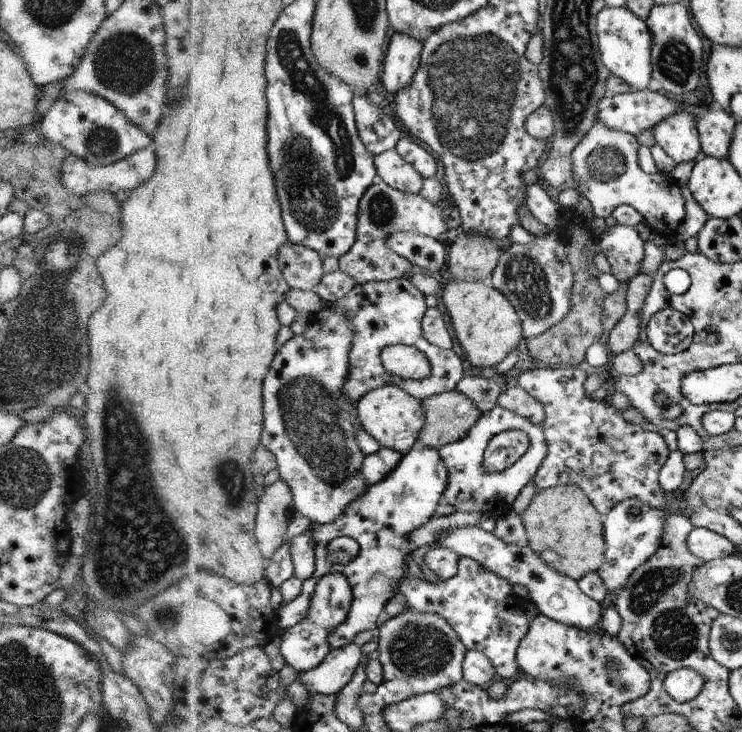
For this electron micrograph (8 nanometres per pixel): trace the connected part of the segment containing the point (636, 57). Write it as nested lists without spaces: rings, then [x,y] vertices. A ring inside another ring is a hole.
[[[605,6],[596,20],[599,51],[612,75],[624,78],[634,91],[647,90],[652,80],[651,31],[647,23],[628,7]]]

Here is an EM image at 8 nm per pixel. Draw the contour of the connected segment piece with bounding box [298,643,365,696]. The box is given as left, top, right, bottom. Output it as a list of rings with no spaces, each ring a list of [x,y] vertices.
[[[355,643],[332,649],[320,666],[300,673],[298,682],[302,682],[311,694],[338,695],[355,679],[364,655],[362,646]]]

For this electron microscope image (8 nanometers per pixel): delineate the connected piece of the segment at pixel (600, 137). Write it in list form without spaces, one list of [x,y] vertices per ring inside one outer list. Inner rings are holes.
[[[600,120],[587,132],[573,154],[578,190],[590,201],[594,217],[608,218],[620,205],[630,205],[643,215],[643,222],[654,232],[675,241],[674,234],[686,216],[680,184],[668,174],[648,173],[639,164],[639,144],[633,134],[604,126]]]

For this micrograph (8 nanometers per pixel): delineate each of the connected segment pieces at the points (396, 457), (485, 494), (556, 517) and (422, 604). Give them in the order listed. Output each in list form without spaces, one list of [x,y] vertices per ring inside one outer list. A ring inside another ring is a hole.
[[[383,447],[378,452],[367,455],[365,465],[362,468],[362,474],[364,474],[366,482],[371,486],[380,484],[400,466],[404,457],[405,455],[399,450],[388,447]]]
[[[497,404],[490,412],[482,414],[482,418],[462,440],[448,443],[446,447],[438,449],[448,469],[448,485],[443,495],[444,500],[460,512],[480,512],[487,516],[512,511],[512,504],[520,494],[520,490],[530,480],[533,480],[533,476],[547,456],[547,448],[548,443],[544,438],[541,424],[532,424],[528,418],[518,416],[515,412],[510,412]],[[511,430],[520,430],[520,432],[528,434],[530,441],[528,450],[512,468],[490,474],[484,472],[484,468],[482,468],[483,454],[488,443],[497,434]]]
[[[562,484],[537,492],[528,508],[522,512],[521,519],[527,532],[526,546],[538,555],[545,550],[554,551],[558,559],[551,565],[560,574],[578,581],[588,572],[598,571],[606,562],[603,515],[578,486]]]
[[[459,557],[459,571],[454,578],[429,582],[408,575],[402,580],[401,594],[408,599],[406,610],[442,616],[456,630],[467,651],[485,653],[495,666],[498,679],[510,683],[521,675],[516,651],[529,630],[525,601],[519,599],[512,588],[507,580],[484,568],[479,561]]]

